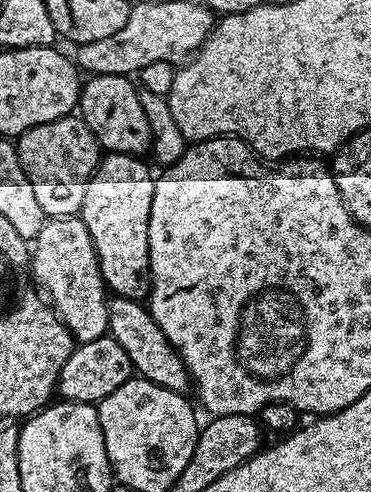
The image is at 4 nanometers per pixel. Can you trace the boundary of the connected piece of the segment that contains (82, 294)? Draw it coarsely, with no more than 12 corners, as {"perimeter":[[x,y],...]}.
{"perimeter":[[81,217],[46,220],[33,278],[82,343],[106,337],[110,295]]}

